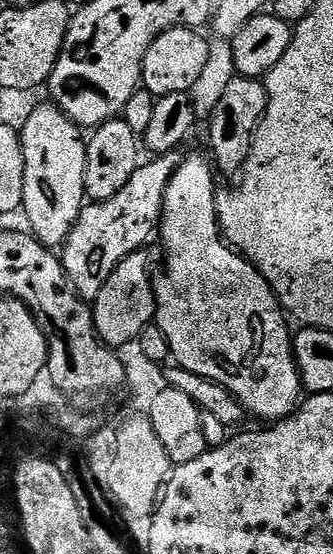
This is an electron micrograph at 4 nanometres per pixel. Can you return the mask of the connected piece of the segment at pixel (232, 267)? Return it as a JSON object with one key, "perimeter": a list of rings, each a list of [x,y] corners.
{"perimeter":[[[206,155],[204,156],[205,157],[191,156],[188,160],[187,157],[180,159],[179,168],[171,175],[169,186],[165,190],[163,215],[157,232],[160,237],[163,235],[163,248],[167,251],[167,273],[165,273],[160,280],[158,277],[158,279],[154,281],[154,323],[165,334],[165,338],[169,338],[171,354],[174,363],[178,365],[178,367],[189,370],[193,374],[201,374],[201,378],[209,378],[213,382],[225,386],[225,390],[229,390],[235,396],[235,399],[243,405],[244,413],[251,415],[252,412],[257,419],[263,420],[259,422],[286,420],[288,416],[296,411],[297,405],[301,400],[299,368],[298,363],[295,361],[295,354],[292,348],[293,332],[287,329],[288,317],[285,315],[279,299],[275,296],[274,290],[271,289],[271,283],[255,269],[255,265],[252,264],[246,256],[234,251],[231,245],[224,240],[223,234],[219,230],[219,216],[215,212],[215,194],[217,191],[217,185],[215,185],[216,173],[213,171],[212,161],[208,159]]]}

